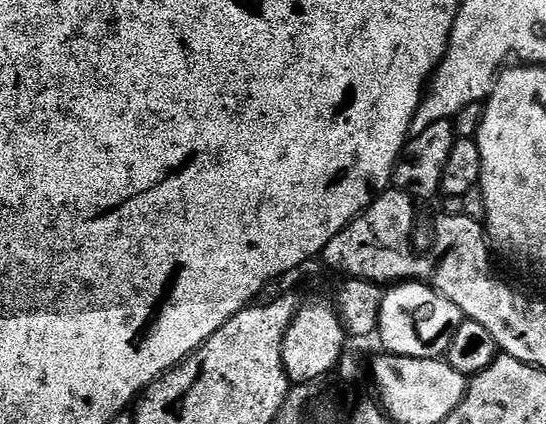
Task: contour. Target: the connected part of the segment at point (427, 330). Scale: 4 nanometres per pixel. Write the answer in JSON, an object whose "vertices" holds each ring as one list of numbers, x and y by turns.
{"vertices":[[400,281,384,290,377,339,383,342,382,350,392,355,442,359,464,318,449,297,434,291,428,283]]}

